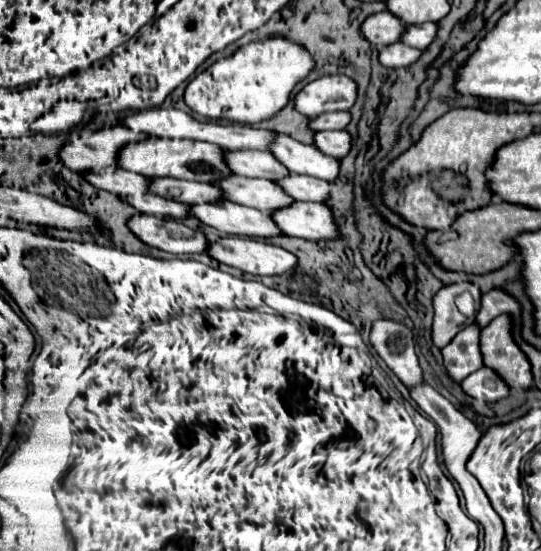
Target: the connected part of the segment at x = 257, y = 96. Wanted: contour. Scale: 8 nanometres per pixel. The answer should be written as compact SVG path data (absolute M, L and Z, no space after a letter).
M285 34L257 38L239 46L231 56L215 60L205 72L195 76L185 88L185 104L209 120L229 120L237 124L257 124L277 116L289 102L291 90L315 70L315 60L307 48L295 44Z

